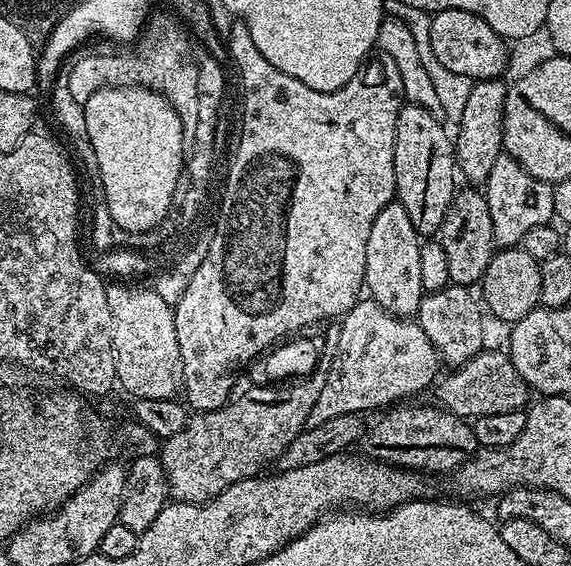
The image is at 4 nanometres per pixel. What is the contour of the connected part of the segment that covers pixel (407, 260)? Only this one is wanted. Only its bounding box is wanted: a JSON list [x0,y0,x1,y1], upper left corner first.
[363,202,425,317]

